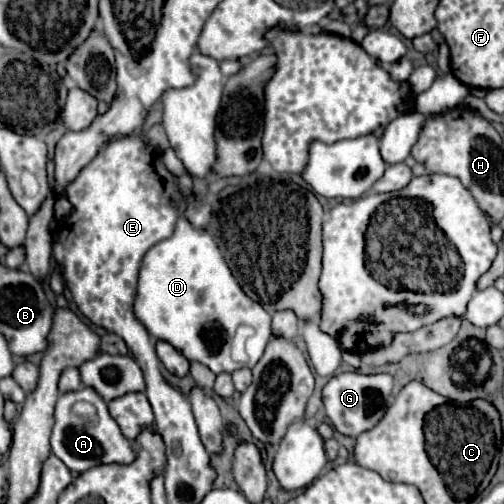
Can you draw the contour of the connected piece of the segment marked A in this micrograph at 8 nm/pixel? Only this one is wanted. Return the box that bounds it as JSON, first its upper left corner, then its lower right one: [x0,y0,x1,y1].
[51,386,137,472]

